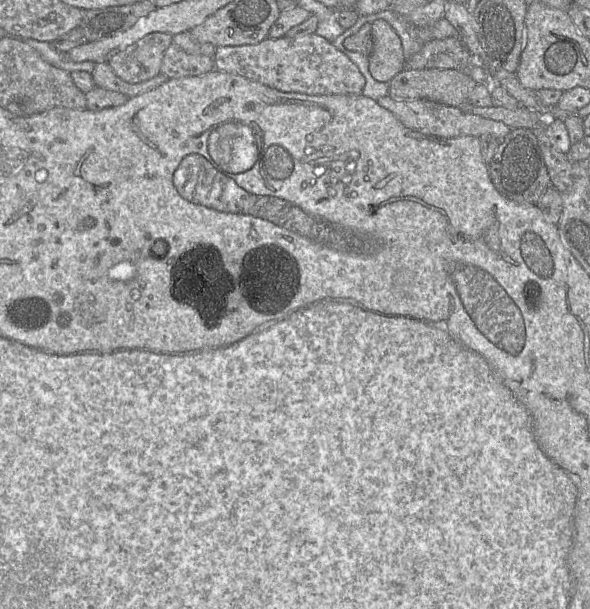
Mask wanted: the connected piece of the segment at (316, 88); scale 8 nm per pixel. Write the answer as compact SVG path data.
M314 34L300 37L284 36L277 39L266 37L256 45L220 46L215 49L215 70L236 74L283 92L307 95L360 95L366 79L349 57L338 50L332 42Z

